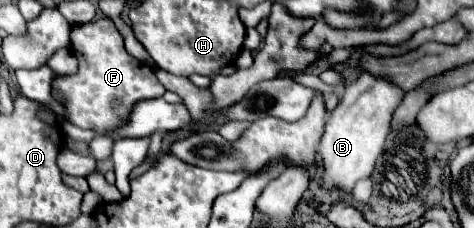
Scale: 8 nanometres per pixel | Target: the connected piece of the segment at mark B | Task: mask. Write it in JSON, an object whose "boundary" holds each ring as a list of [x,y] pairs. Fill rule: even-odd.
{"boundary":[[[362,70],[350,86],[346,86],[346,92],[330,114],[320,140],[320,156],[324,164],[322,186],[326,190],[340,188],[344,192],[350,192],[360,178],[368,178],[368,174],[372,174],[374,162],[382,152],[386,136],[390,132],[392,110],[400,106],[404,94],[406,92],[388,78],[374,76],[366,70]]]}

